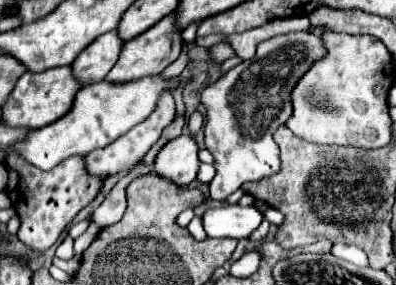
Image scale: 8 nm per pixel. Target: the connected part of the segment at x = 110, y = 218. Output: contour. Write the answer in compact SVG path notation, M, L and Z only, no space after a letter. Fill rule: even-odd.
M137 165L127 177L123 177L123 179L111 189L111 193L105 197L105 201L93 211L91 221L93 221L99 229L105 229L107 225L113 225L113 223L117 223L117 221L123 217L123 213L125 213L125 187L127 187L127 183L129 183L133 177L139 177L139 175L143 175L143 173L149 173L149 167Z

